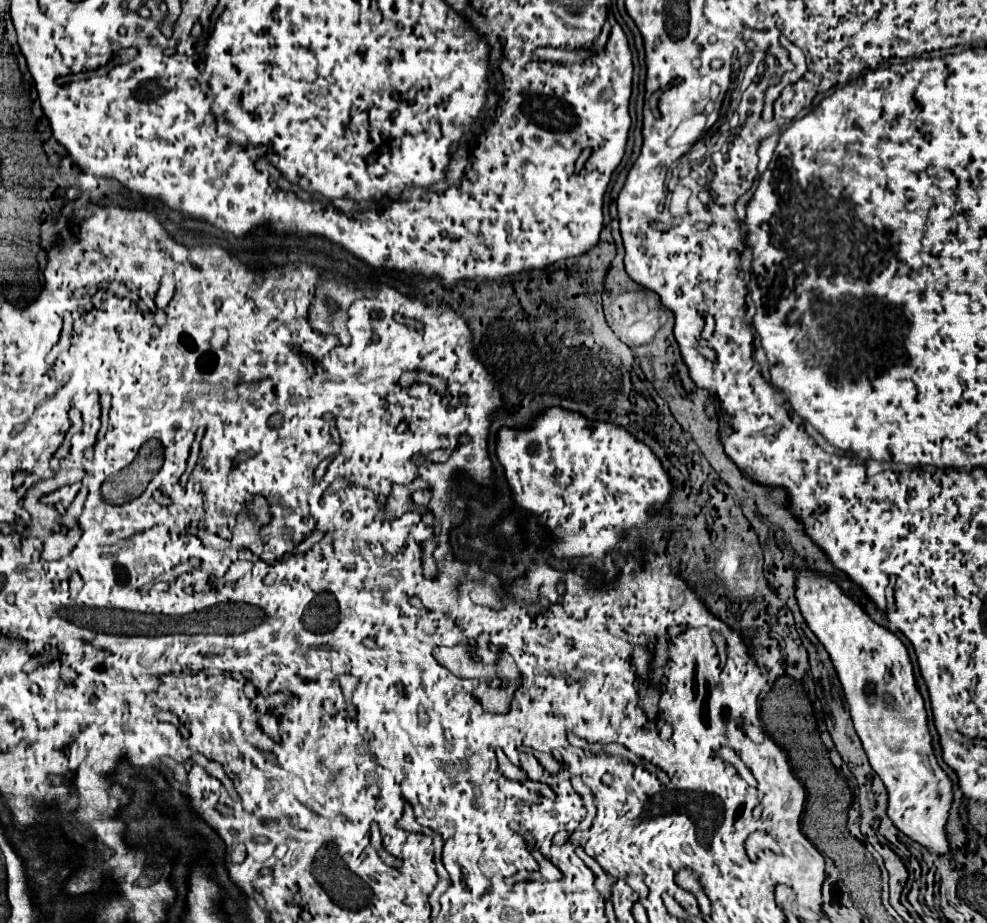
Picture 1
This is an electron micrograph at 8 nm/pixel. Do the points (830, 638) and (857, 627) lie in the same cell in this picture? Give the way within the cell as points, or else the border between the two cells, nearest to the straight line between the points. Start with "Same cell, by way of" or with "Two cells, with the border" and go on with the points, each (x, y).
Same cell, by way of (830, 642), (839, 639)

